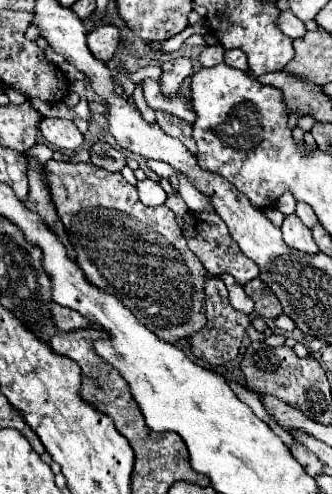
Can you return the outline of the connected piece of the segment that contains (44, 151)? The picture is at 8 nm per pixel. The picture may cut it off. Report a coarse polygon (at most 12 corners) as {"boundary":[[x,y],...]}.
{"boundary":[[37,144],[27,152],[45,164],[53,156],[53,150],[45,144]]}

